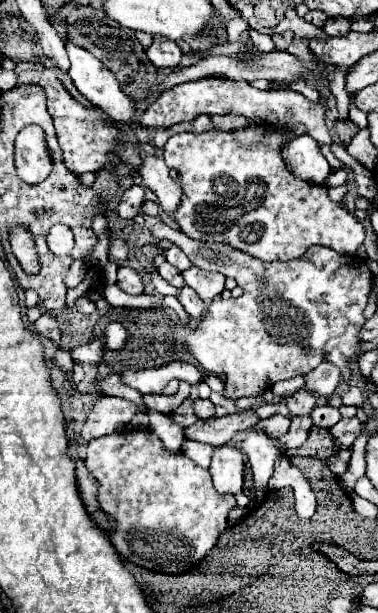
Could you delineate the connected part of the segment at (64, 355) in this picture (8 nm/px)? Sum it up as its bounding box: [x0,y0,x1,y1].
[53,348,73,378]

